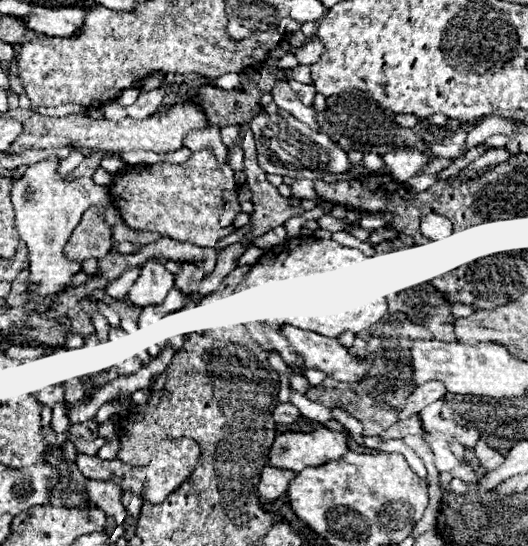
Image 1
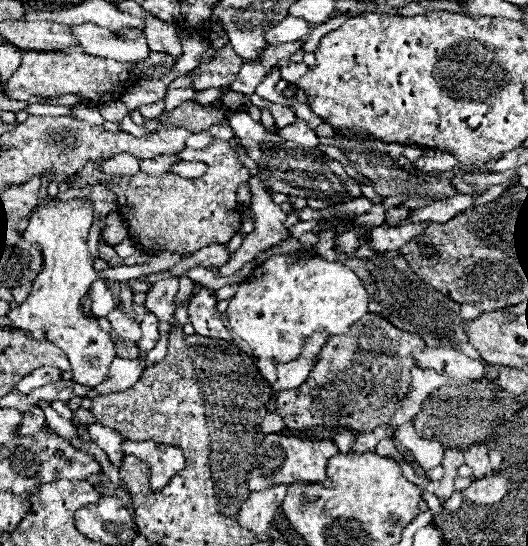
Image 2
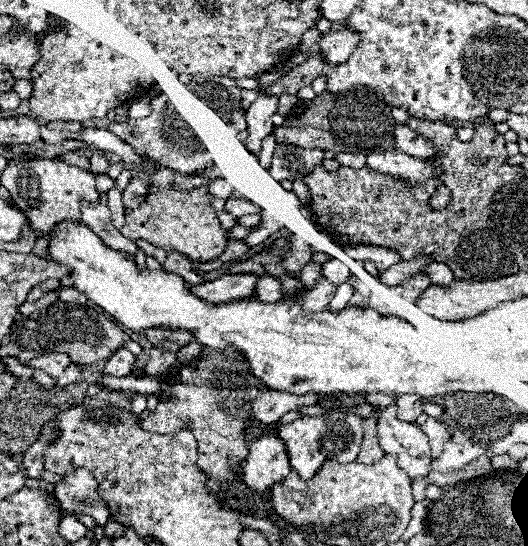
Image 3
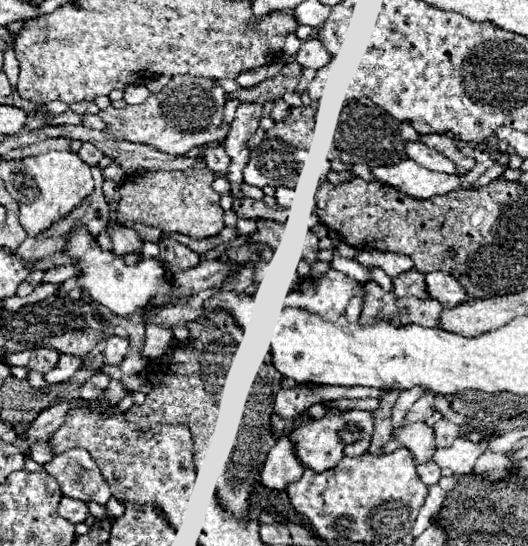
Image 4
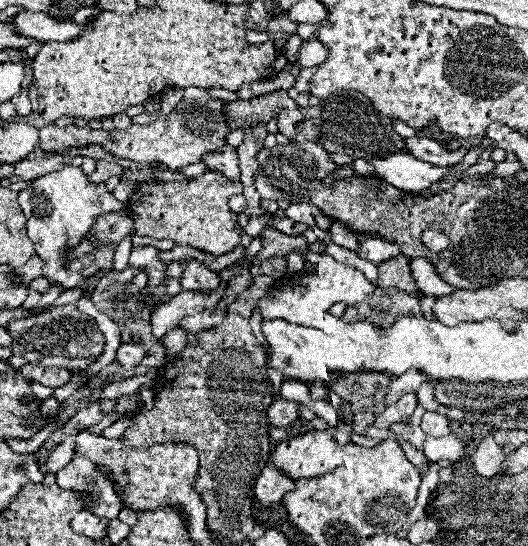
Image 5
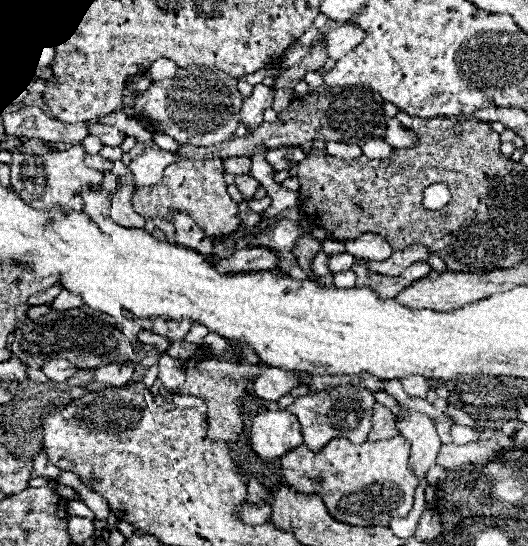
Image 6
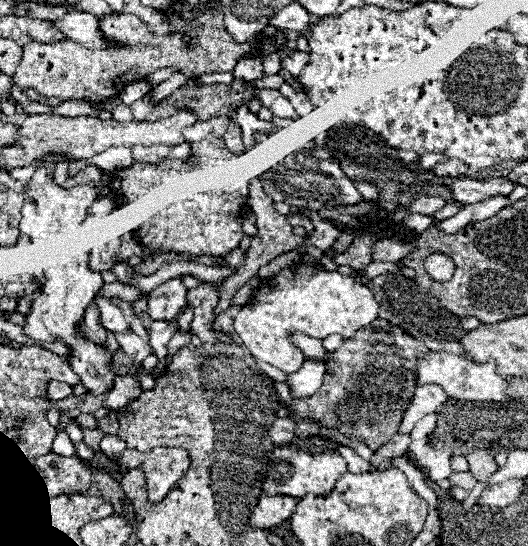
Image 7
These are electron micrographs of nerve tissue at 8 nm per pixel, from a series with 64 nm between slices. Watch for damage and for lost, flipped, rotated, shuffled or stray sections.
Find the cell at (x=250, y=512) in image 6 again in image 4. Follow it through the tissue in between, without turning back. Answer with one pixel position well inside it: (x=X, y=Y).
(x=277, y=536)

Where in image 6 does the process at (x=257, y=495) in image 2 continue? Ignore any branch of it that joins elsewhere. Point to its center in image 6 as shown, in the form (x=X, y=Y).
(x=274, y=432)

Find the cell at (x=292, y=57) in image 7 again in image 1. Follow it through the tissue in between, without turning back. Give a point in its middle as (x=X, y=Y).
(x=313, y=49)

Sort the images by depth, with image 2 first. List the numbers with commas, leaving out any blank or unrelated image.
2, 7, 1, 5, 4, 3, 6

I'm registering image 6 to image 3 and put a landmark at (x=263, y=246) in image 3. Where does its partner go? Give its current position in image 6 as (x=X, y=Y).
(x=270, y=226)

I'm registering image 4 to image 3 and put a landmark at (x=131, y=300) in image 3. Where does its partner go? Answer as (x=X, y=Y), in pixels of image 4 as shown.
(x=124, y=287)

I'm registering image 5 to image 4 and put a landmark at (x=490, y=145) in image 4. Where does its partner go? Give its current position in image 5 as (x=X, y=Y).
(x=477, y=133)

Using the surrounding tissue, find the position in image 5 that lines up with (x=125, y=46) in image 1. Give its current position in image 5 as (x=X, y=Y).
(x=136, y=59)

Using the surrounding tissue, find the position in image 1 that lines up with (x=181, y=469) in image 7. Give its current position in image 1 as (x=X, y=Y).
(x=185, y=463)

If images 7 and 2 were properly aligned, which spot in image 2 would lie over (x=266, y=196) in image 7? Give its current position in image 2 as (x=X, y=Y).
(x=261, y=187)

